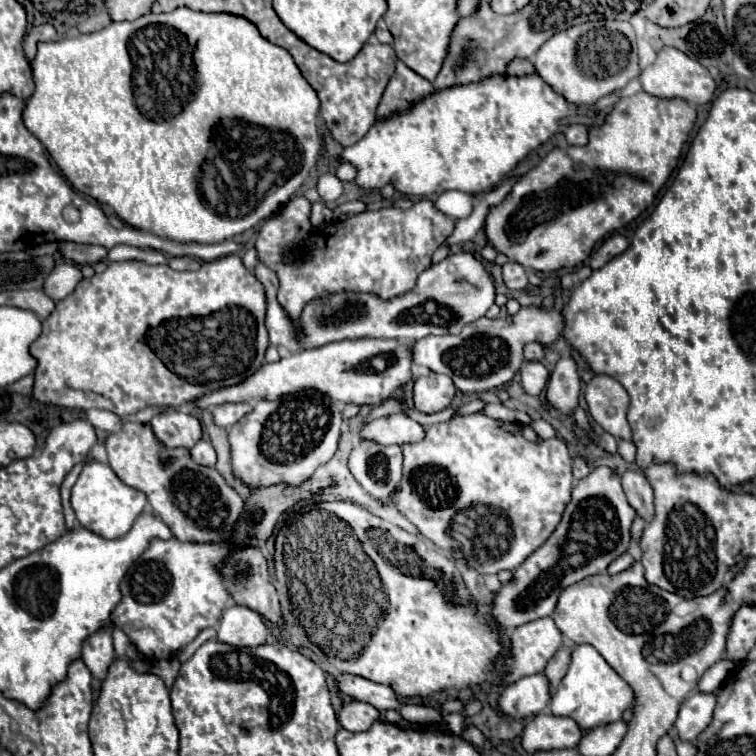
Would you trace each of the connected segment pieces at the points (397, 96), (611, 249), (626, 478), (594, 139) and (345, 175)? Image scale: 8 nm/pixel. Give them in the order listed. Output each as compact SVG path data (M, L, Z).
M397 60L395 74L391 76L391 82L381 96L377 118L387 118L387 114L399 114L399 110L407 110L407 106L413 106L415 102L427 98L427 94L433 92L435 90L431 82L415 74L401 60Z
M613 234L613 236L609 236L609 238L597 248L597 252L593 254L589 266L591 266L593 270L605 266L611 258L623 254L623 250L627 250L627 246L629 246L629 240L627 240L625 236L621 236L621 234Z
M627 470L621 476L621 484L623 484L623 492L627 496L627 502L635 508L637 516L641 516L649 524L651 518L655 516L653 488L651 488L649 480L637 470Z
M647 92L621 98L601 126L589 128L587 146L553 148L535 168L515 182L501 204L489 208L483 226L489 244L499 254L505 254L511 262L519 262L531 272L571 270L583 264L599 240L627 226L653 204L657 192L665 186L679 162L689 132L695 126L695 118L695 108L679 98L661 100Z
M343 162L339 168L337 168L337 178L343 180L343 182L353 182L355 180L355 166L351 166L351 162Z

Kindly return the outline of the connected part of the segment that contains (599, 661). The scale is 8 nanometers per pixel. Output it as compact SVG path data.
M579 644L571 652L571 666L561 680L557 692L551 698L551 712L555 716L575 718L583 732L621 720L621 714L633 704L633 692L629 684L603 660L603 656L591 644Z

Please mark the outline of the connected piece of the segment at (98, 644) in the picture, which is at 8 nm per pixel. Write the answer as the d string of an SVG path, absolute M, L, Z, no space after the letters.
M101 630L101 632L93 634L83 644L83 662L89 668L93 680L97 680L97 682L103 682L103 678L107 676L107 670L109 670L111 662L115 662L115 658L117 658L117 654L115 654L109 630Z

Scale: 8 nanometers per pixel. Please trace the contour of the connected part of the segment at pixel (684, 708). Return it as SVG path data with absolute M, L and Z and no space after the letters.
M693 690L679 708L679 718L675 722L675 730L679 732L679 736L687 742L693 742L695 736L703 732L711 722L713 708L715 708L715 694Z

